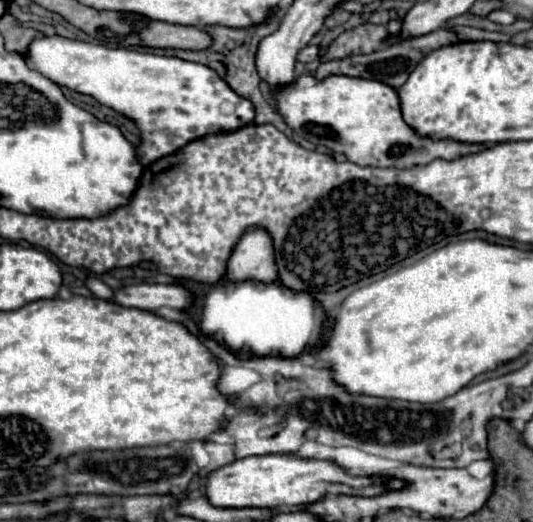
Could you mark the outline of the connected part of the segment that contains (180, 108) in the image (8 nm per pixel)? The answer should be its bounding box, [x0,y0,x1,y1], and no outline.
[23,35,255,165]

